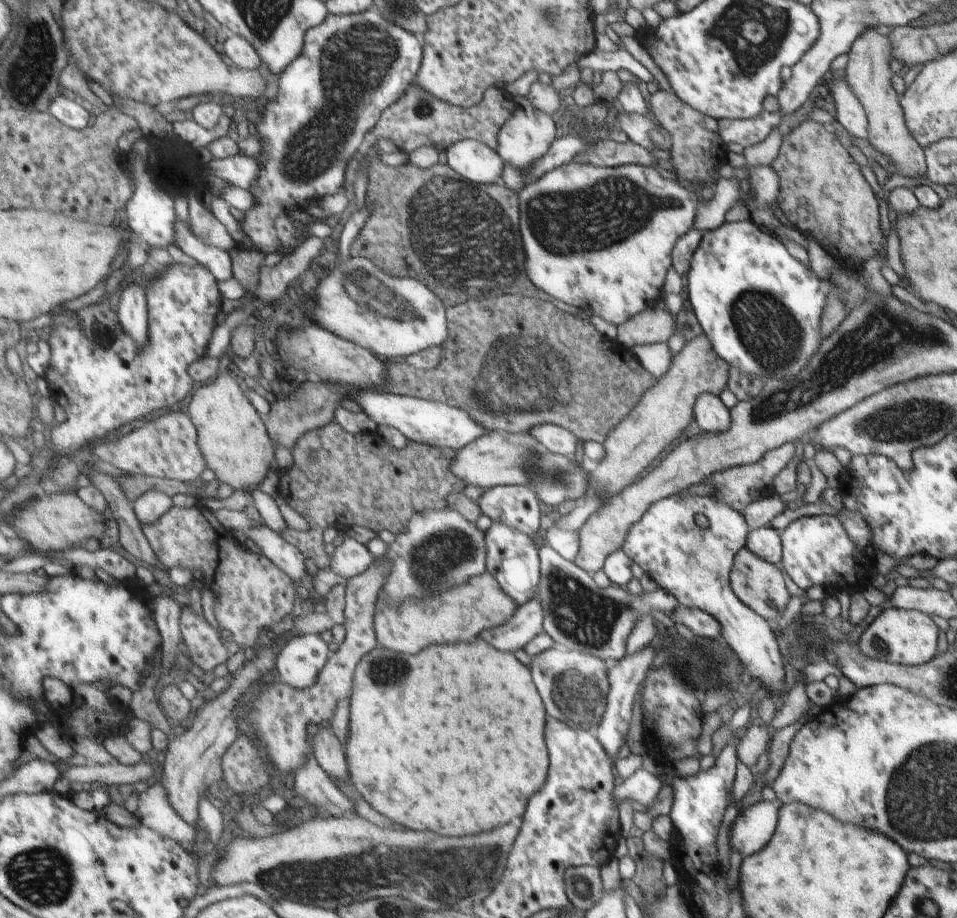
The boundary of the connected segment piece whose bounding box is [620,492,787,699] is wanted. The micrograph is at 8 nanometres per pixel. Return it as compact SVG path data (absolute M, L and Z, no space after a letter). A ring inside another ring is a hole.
M680 492L653 503L644 512L640 523L632 524L620 550L639 565L657 586L668 590L681 606L698 608L716 618L720 622L724 643L744 664L747 674L771 699L784 698L787 676L777 636L770 622L736 597L730 584L735 557L747 544L749 534L743 514L734 508L714 502L714 498L708 496ZM698 512L710 516L708 529L703 530L696 525L694 514Z

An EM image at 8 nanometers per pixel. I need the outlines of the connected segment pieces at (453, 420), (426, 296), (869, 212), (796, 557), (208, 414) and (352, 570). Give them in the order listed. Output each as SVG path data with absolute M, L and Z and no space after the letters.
M368 390L352 398L362 408L364 414L372 416L378 426L394 427L402 432L409 442L434 444L438 448L454 448L461 451L478 436L487 432L464 408L456 408L444 402L430 401L414 396L401 396L391 393L380 393Z
M353 258L346 266L336 266L336 270L328 271L324 280L319 282L318 292L314 290L312 298L316 304L310 308L314 320L327 330L332 330L338 336L352 340L368 350L372 350L382 360L396 358L408 360L418 352L428 348L443 347L451 338L448 325L448 310L444 300L428 288L428 284L416 278L392 278L390 272L384 272L382 265L377 265L368 258Z
M810 119L796 126L783 137L778 156L770 166L780 178L776 202L804 235L809 235L831 253L840 253L846 260L852 257L859 257L863 262L877 257L890 262L896 260L886 252L886 236L882 236L880 212L870 184L864 180L860 166L826 126Z
M824 514L798 518L786 526L780 539L782 558L779 566L802 590L818 588L822 596L837 591L847 591L850 596L855 592L871 594L875 562L864 548L856 546L856 540L848 536L848 530L837 516Z
M223 370L215 382L199 388L193 395L189 414L198 426L200 446L206 454L208 466L222 483L230 484L236 490L262 486L270 466L275 462L276 448L270 432L266 430L266 421L262 420L260 412L244 394L234 374Z
M347 537L346 542L343 542L332 554L330 570L352 580L368 572L374 563L375 556L370 552L368 545Z

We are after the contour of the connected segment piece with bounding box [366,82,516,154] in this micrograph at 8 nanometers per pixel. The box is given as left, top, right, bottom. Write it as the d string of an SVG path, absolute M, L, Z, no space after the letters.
M415 82L411 90L405 93L396 104L391 104L390 108L384 110L378 126L369 132L375 137L375 142L366 145L366 149L372 154L379 152L377 142L385 138L391 140L400 150L406 150L408 154L420 152L420 148L424 146L434 148L440 153L442 150L438 150L439 147L443 147L446 151L456 143L466 139L476 139L497 152L499 132L512 118L514 112L516 112L514 98L498 88L492 88L492 92L484 96L484 104L466 109L448 103L446 100L437 99L422 84Z

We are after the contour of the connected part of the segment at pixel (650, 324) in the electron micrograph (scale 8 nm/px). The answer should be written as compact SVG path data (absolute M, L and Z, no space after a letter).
M657 306L632 316L628 322L618 325L618 338L624 346L660 344L672 338L677 322Z

